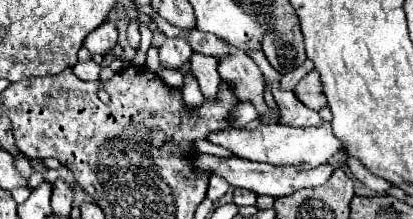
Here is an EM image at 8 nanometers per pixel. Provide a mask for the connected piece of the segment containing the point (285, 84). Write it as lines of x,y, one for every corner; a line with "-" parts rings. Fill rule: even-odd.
307,59
307,61
305,61
305,65
301,65
301,69
293,69
293,71
289,71
287,75
283,75
283,77
281,77
279,87
281,87
281,89
291,91
291,89
297,85
297,81
299,81
301,77
305,77
309,71
313,71
313,63

